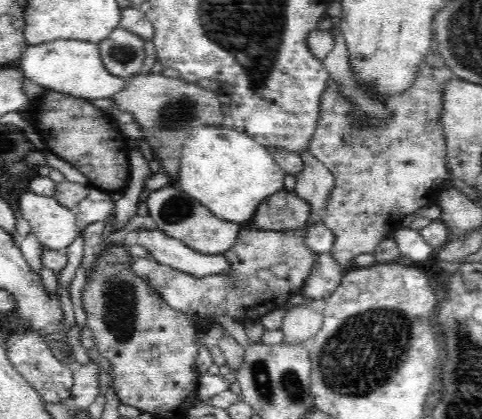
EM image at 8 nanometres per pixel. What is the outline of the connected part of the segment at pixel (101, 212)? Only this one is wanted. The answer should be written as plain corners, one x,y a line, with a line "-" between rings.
90,185
85,199
73,208
76,215
78,236
82,236
83,230
92,223
105,220
110,214
114,213
113,199
108,191
102,191

